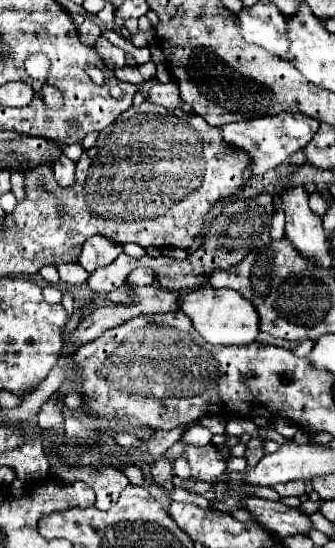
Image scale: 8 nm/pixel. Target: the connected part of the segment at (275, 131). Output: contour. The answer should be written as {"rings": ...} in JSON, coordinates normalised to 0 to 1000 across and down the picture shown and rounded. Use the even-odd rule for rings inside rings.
{"rings":[[[836,204],[824,212],[794,212],[794,215],[764,215],[764,219],[734,219],[734,223],[699,223],[699,226],[669,226],[657,230],[663,241],[663,255],[704,270],[722,274],[746,285],[746,299],[740,310],[746,318],[788,318],[794,310],[824,307],[836,296],[848,296],[866,281],[878,281],[884,274],[907,270],[919,263],[919,255],[937,248],[931,226],[943,226],[937,215],[925,212],[875,212],[907,208],[866,208]]]}

